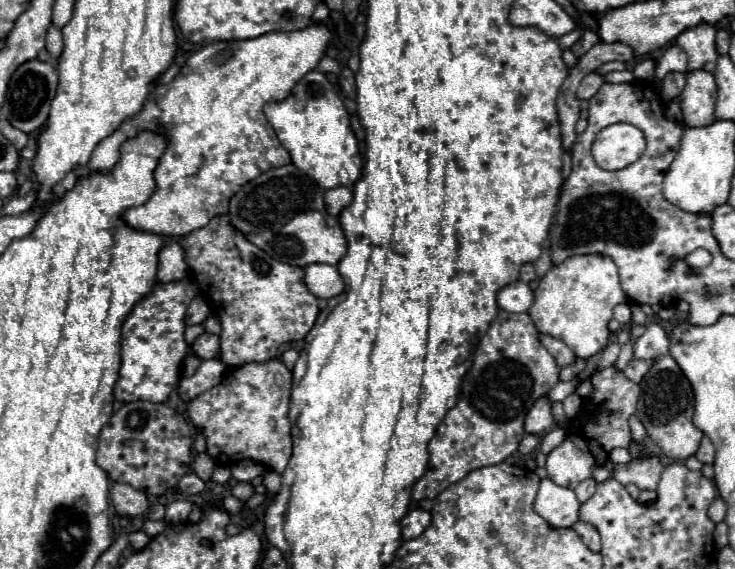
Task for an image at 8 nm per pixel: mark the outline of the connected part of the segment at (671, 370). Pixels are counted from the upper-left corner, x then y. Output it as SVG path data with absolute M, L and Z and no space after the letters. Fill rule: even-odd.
M670 355L658 357L652 369L646 373L646 377L640 381L640 389L642 389L642 395L640 395L638 419L646 427L648 435L658 443L658 447L666 457L672 457L678 461L686 461L688 457L692 457L704 433L696 429L692 423L694 393L678 363Z

